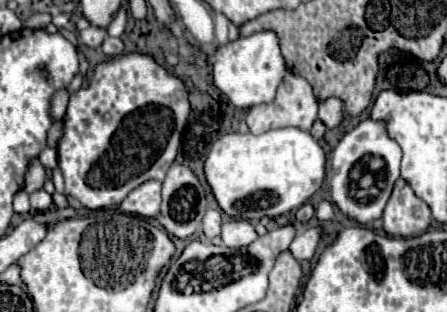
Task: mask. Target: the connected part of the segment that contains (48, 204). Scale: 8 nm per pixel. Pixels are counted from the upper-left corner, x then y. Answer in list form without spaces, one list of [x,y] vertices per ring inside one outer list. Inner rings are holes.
[[[35,191],[33,195],[31,195],[31,209],[33,211],[41,211],[41,213],[45,213],[45,211],[49,211],[53,207],[53,199],[51,199],[51,195],[47,193],[47,191]]]

